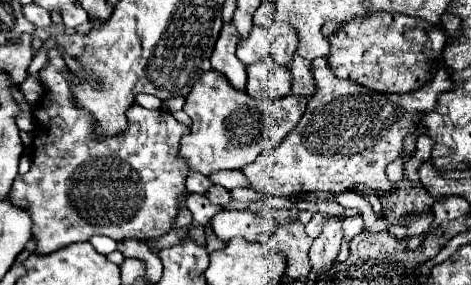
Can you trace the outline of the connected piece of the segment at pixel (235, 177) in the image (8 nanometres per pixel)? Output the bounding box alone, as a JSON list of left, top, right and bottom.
[209,170,247,190]

